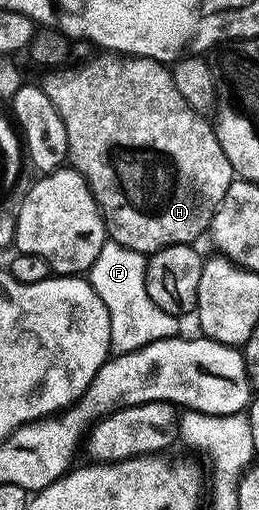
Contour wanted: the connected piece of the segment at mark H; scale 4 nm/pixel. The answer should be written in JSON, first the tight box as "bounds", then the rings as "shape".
{"bounds":[40,50,236,254],"shape":[[[109,50],[98,55],[102,56],[94,56],[75,68],[55,67],[40,84],[64,122],[69,163],[90,187],[106,222],[109,239],[143,254],[177,244],[193,245],[194,239],[209,229],[224,194],[228,194],[228,186],[236,178],[228,154],[224,154],[214,132],[214,124],[184,102],[176,82],[172,82],[170,68],[163,61]]]}

